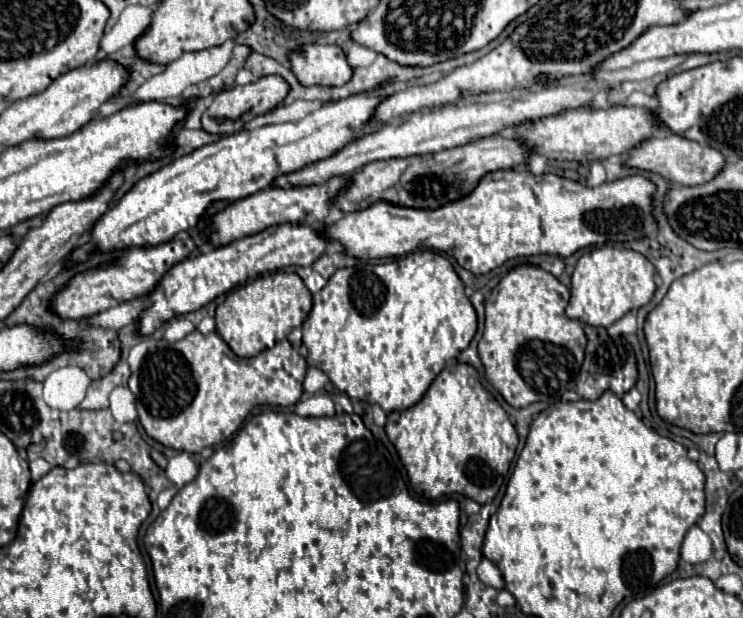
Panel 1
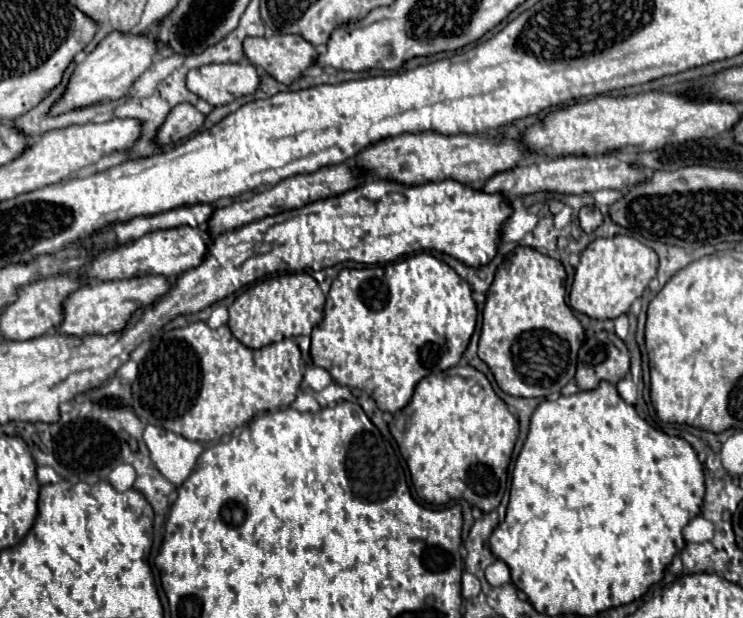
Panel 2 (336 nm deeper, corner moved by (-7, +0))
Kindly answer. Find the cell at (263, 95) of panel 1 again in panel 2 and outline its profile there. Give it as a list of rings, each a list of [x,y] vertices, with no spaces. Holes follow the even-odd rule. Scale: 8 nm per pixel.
[[[246,58],[240,63],[211,63],[190,69],[186,87],[214,107],[252,95],[260,87],[260,75]]]

